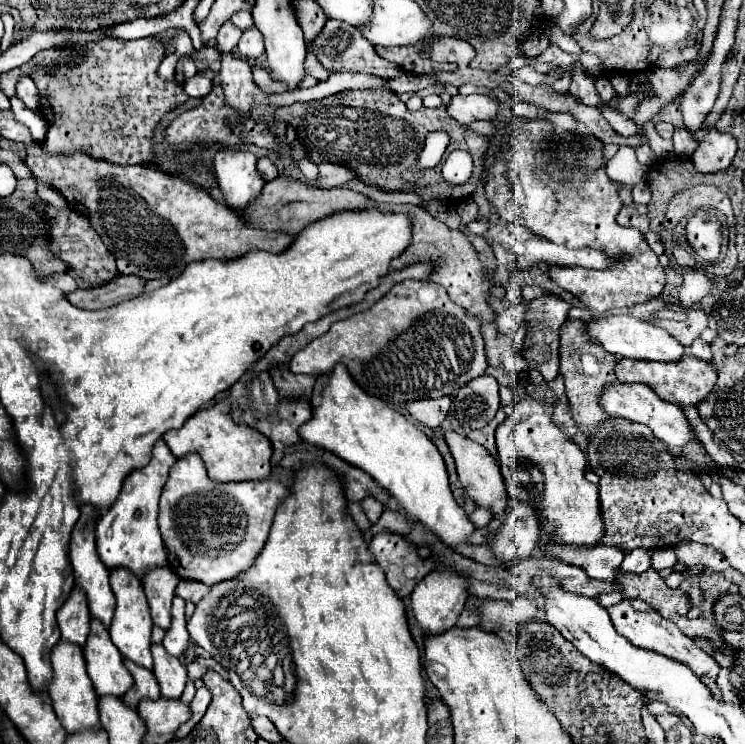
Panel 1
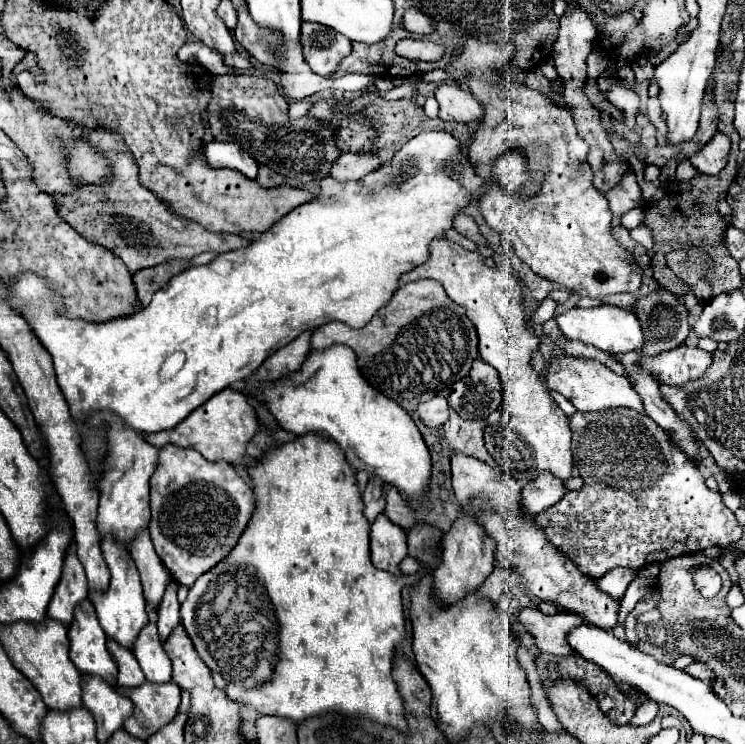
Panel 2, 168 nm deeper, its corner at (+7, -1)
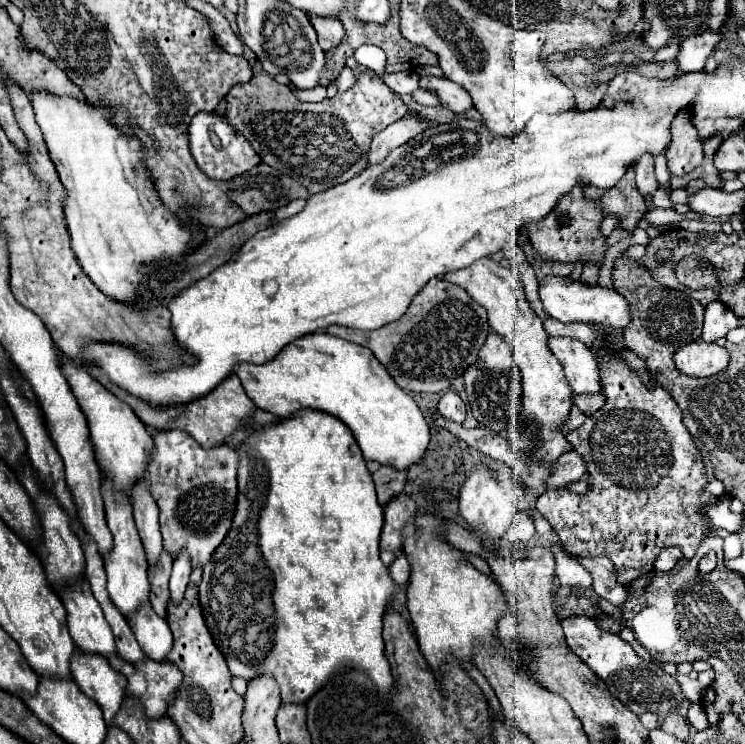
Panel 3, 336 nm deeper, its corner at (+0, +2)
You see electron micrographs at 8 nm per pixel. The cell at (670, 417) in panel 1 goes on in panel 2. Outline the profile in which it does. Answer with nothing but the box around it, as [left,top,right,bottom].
[547,356,645,414]

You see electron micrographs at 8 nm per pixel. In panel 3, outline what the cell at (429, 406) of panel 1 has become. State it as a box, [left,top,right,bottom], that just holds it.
[438,391,466,423]

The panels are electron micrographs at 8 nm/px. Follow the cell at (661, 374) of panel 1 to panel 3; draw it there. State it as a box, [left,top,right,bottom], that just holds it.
[674,341,728,377]

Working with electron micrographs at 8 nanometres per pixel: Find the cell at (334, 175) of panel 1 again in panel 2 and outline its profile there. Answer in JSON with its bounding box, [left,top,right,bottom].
[331,152,379,182]

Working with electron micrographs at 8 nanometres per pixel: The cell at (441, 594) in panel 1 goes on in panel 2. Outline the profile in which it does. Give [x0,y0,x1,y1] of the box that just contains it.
[433,510,493,606]

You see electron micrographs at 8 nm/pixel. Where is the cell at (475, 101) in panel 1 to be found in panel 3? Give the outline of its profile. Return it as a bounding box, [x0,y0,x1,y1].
[420,77,474,115]

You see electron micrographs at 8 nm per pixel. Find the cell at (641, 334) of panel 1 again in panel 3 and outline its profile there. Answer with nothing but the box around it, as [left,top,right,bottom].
[540,277,632,331]

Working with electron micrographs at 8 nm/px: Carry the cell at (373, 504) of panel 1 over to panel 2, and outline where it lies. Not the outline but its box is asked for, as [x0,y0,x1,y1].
[363,484,385,522]

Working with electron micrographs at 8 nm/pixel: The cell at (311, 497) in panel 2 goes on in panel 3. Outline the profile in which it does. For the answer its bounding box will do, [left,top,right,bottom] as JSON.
[198,411,398,703]

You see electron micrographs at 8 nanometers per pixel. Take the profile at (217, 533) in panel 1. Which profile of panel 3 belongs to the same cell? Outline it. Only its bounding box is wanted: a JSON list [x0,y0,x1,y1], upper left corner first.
[148,431,240,567]

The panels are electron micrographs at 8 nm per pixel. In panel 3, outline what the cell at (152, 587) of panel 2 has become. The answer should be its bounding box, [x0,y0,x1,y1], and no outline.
[132,481,162,565]

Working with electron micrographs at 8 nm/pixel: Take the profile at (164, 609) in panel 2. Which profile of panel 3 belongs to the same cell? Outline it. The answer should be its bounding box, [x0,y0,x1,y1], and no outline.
[170,553,192,603]

